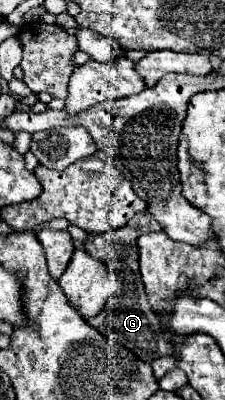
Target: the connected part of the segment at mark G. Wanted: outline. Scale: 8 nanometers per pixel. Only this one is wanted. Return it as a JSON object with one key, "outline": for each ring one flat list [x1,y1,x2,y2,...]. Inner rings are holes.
{"outline":[[143,223,143,225,125,225,121,229,109,231,105,235,89,235,87,237,85,251,91,257,103,261,107,265,107,269,121,283,119,295,113,295,107,301,105,309,99,315,87,319,87,323,91,327,99,329,107,339,113,339,113,341,121,343,135,357,139,357,139,359,143,359,147,363,153,363,159,357,171,355,173,347,171,347,171,341,167,339,169,335,165,335,161,331,159,317,149,307,149,301,147,301,145,289,143,289,143,281,141,281,141,275,139,275,139,247,137,247,137,239,139,239,139,235,143,235,147,231,149,231,149,227,147,227,147,223]]}

